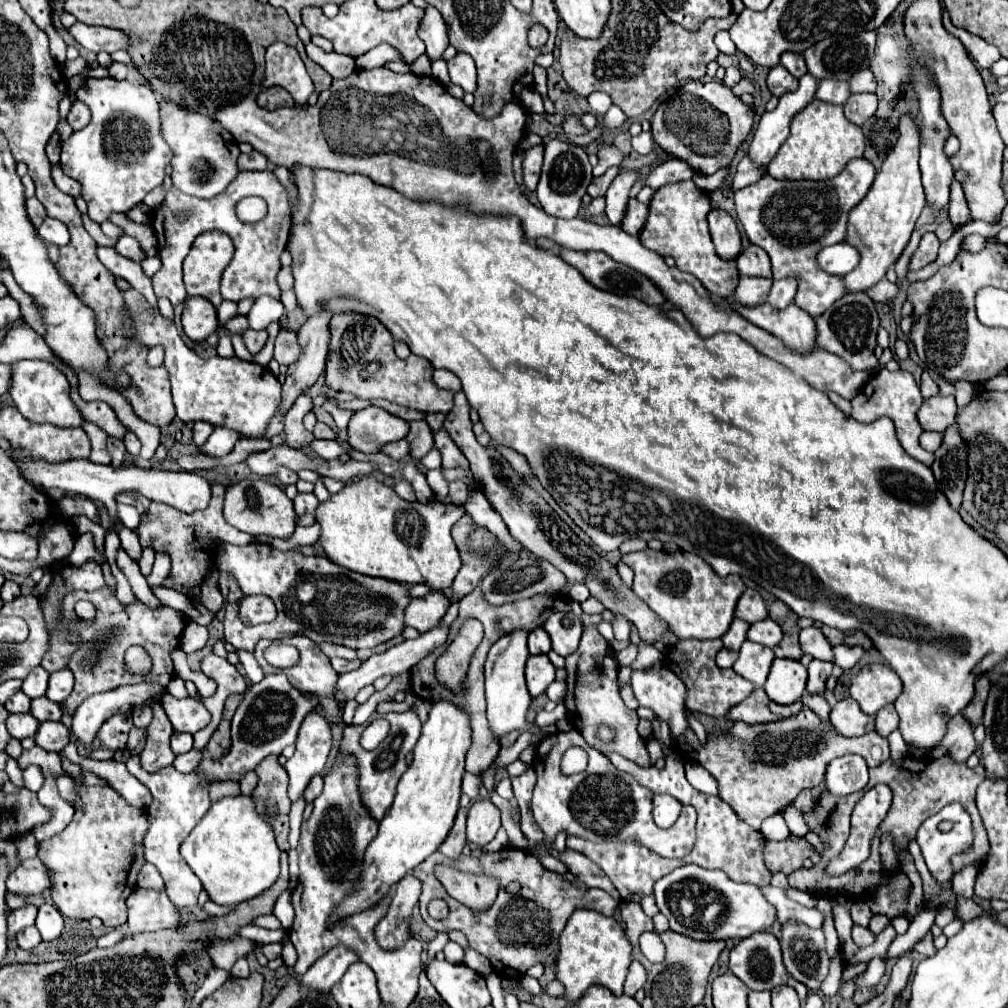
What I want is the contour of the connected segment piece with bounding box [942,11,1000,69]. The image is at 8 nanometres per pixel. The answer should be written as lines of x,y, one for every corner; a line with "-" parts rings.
946,11
942,13
942,17
944,17
944,27
946,27
954,37
958,37
958,39
964,43
964,47
966,47
970,59
972,59
978,67
988,69
994,61
1000,59
1000,51
998,51
994,45
986,43
986,41
984,41
982,37
978,37
978,35
968,33
966,29
958,29
958,27
954,27
952,21
950,21
950,15
948,15

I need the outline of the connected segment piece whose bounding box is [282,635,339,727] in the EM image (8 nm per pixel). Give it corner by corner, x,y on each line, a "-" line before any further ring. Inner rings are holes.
302,635
286,637
282,639
282,643
294,645
300,651
300,663
290,669
284,669
282,673
286,673
294,689
302,693
312,693
321,698
320,706
327,716
326,719
334,727
338,723
336,715
339,705
332,697
336,693
338,673
330,667
330,659
318,649
318,645
312,639

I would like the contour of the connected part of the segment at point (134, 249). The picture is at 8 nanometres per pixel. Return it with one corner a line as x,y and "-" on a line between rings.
130,235
120,237
120,241
116,243
116,249
118,249
120,255
124,255
124,257
128,257
132,261
142,263
146,259
146,253
144,253
144,249
142,249
142,245
140,245
140,241
136,237
130,237

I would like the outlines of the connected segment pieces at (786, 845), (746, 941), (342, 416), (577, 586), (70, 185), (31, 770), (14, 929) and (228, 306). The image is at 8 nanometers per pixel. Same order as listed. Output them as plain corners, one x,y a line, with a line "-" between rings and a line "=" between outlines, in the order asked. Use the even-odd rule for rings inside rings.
792,837
788,841
766,841
764,843
764,863
770,871
788,871
802,867
802,861
810,857
812,845
802,837
=
754,933
750,937
744,937
740,939
734,949
730,951
730,971
748,985
748,989
754,989
754,991
762,991
762,989
772,989
780,983
786,983
790,987
796,989
796,993
800,995
800,999
804,1001
806,995
808,995
808,989
806,985
802,985
800,981
796,981
784,967
784,961
782,961
782,947
780,947
780,941
772,935
772,933
=
332,399
327,400
322,407
332,415
338,429
346,429
354,414
354,411
337,407
=
572,583
569,596
571,599
582,603
590,597
590,593
585,585
582,585
580,583
=
54,165
54,167
52,167
52,179
54,179
54,183
56,183
64,193
68,193
68,195
72,195
72,197
82,197
82,187
80,187
74,179
70,179
68,175
64,175
64,171
60,169
60,165
=
36,765
26,767
26,769
22,771
22,775
24,775
24,785
26,785
26,789
30,789
30,791
34,791
34,793
44,785
44,773
42,773
42,769
36,767
=
24,905
24,907
16,909
16,911
12,911
12,915
8,917
8,937
16,935
18,931
22,931
22,929
26,929
30,925
34,925
36,911
38,909
34,905
=
224,301
220,307
218,307
218,319
220,319
220,323
224,325
230,317
234,317
236,315
236,311
238,311
238,303
234,303
234,301

